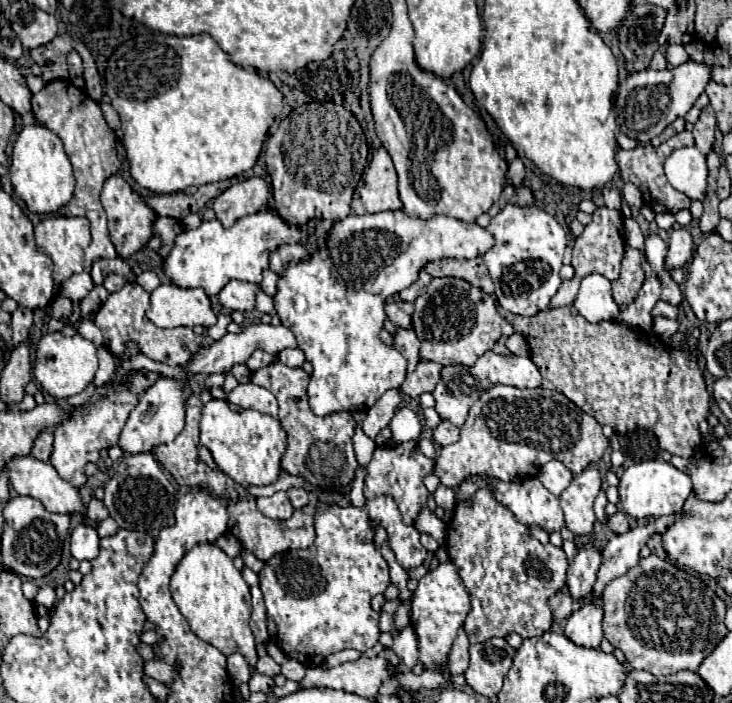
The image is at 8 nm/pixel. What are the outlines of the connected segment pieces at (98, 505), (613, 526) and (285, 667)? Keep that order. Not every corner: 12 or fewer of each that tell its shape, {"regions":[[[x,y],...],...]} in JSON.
{"regions":[[[91,499],[87,513],[93,521],[109,517],[107,507],[99,499]],[[617,511],[607,519],[613,533],[629,531],[627,515]],[[287,659],[281,665],[281,675],[291,681],[305,677],[305,667]]]}

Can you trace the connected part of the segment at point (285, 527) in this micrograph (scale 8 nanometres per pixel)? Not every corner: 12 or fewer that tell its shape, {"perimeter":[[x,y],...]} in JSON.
{"perimeter":[[255,497],[229,503],[229,531],[267,561],[315,541],[315,505],[287,521],[265,517]]}

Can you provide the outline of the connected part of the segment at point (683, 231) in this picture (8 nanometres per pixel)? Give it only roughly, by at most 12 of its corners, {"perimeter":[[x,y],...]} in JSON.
{"perimeter":[[687,227],[671,233],[665,269],[683,269],[695,251]]}

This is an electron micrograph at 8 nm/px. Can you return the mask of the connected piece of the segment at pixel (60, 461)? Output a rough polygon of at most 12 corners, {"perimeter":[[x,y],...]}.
{"perimeter":[[127,341],[115,381],[95,389],[55,427],[49,463],[75,487],[85,465],[119,445],[137,405],[133,369],[139,353]]}

